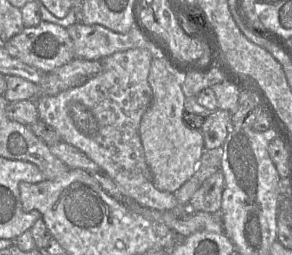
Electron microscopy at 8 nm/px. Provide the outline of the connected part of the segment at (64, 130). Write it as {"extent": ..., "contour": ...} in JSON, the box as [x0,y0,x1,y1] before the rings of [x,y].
{"extent":[36,48,178,211],"contour":[[[145,48],[116,52],[100,60],[102,69],[98,75],[79,87],[74,87],[54,96],[36,97],[39,119],[52,126],[61,140],[78,148],[100,166],[115,182],[120,192],[141,206],[158,211],[171,211],[178,205],[174,193],[160,191],[153,184],[139,134],[142,116],[152,101],[152,89],[148,76],[153,54]]]}

